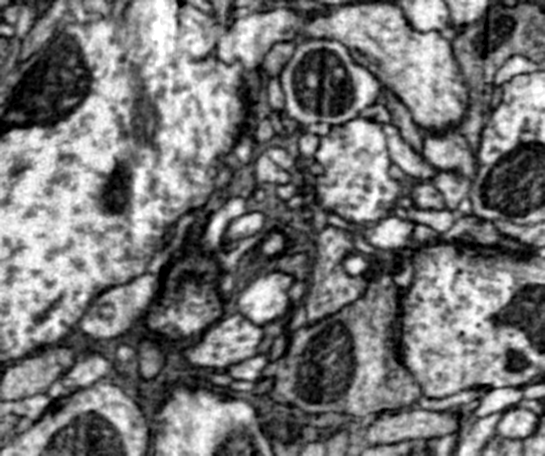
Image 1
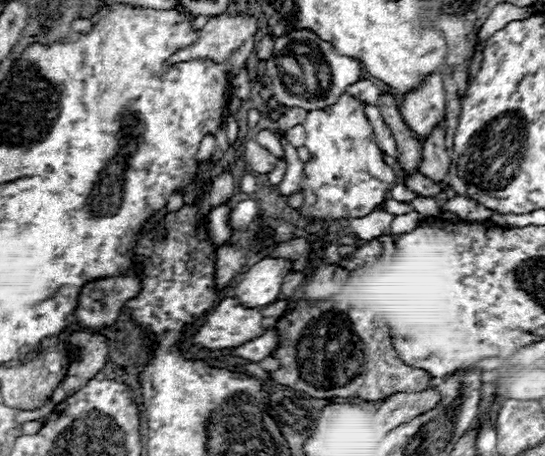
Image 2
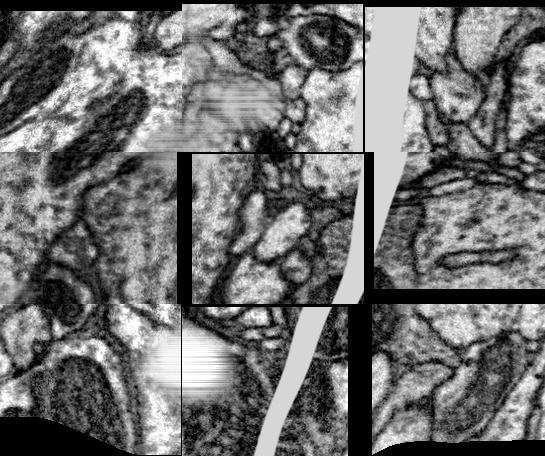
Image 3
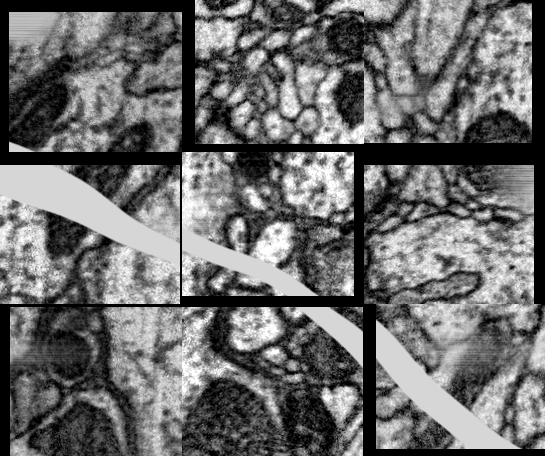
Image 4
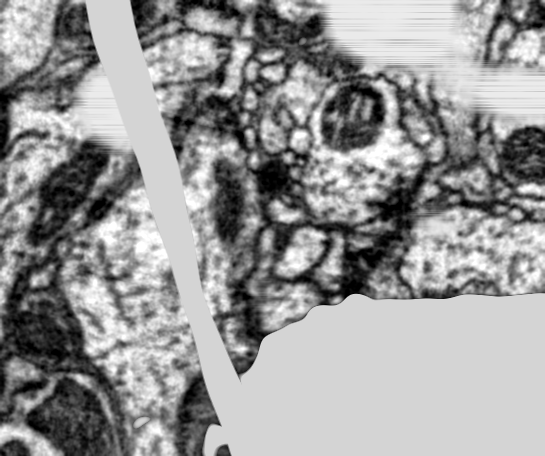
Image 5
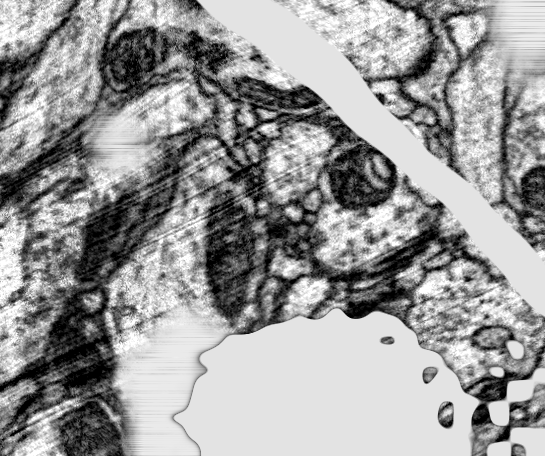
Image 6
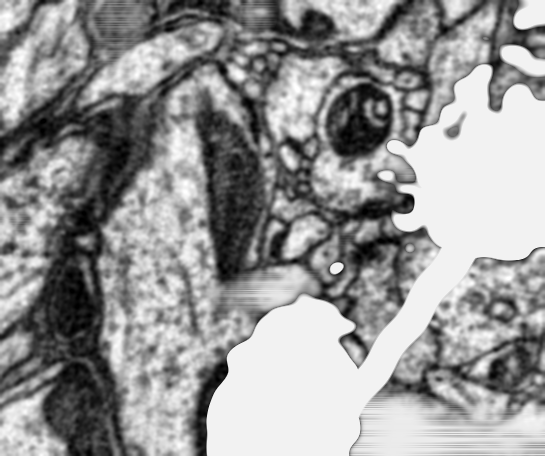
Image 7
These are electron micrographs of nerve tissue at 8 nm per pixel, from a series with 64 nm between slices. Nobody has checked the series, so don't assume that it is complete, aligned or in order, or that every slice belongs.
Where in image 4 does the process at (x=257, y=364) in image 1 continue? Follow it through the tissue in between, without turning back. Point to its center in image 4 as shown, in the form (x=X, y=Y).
(x=276, y=355)

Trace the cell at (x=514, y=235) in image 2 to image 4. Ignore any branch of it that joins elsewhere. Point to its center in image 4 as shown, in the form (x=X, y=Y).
(x=519, y=260)

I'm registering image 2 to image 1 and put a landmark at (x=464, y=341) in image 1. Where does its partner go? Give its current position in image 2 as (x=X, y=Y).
(x=471, y=316)

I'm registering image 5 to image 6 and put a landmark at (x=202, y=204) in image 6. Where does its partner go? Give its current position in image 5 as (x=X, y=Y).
(x=199, y=149)

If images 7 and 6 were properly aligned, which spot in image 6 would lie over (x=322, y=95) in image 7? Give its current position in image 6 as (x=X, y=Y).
(x=322, y=155)

